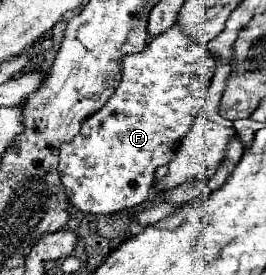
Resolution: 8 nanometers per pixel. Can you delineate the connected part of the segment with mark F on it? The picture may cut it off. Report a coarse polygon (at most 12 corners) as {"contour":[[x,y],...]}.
{"contour":[[175,22],[125,54],[59,148],[69,202],[113,214],[203,108],[213,54]]}

